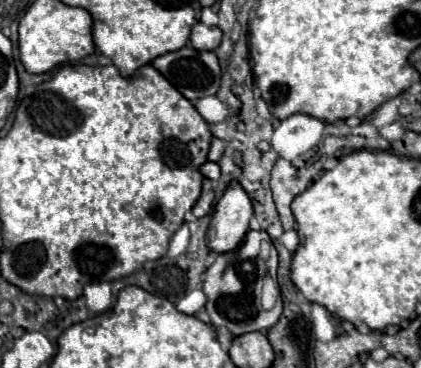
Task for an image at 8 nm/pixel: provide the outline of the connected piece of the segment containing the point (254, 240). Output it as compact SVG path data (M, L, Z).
M249 231L237 251L217 255L213 265L205 273L205 283L203 283L203 291L207 295L205 309L211 317L211 325L217 329L227 327L231 339L251 331L269 331L281 317L281 309L283 309L281 299L277 299L273 311L255 311L261 305L259 269L263 269L263 261L259 259L259 251L263 241L269 241L269 235L265 231Z

